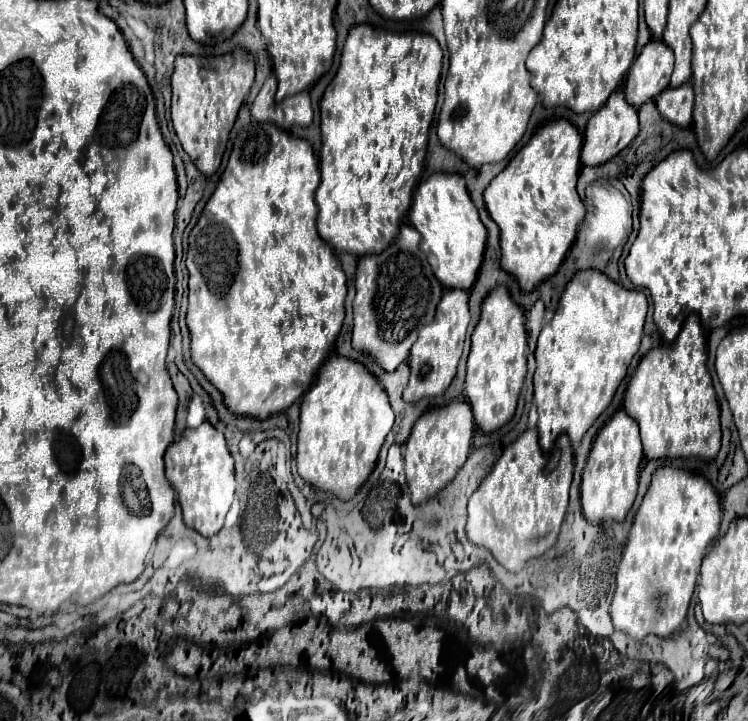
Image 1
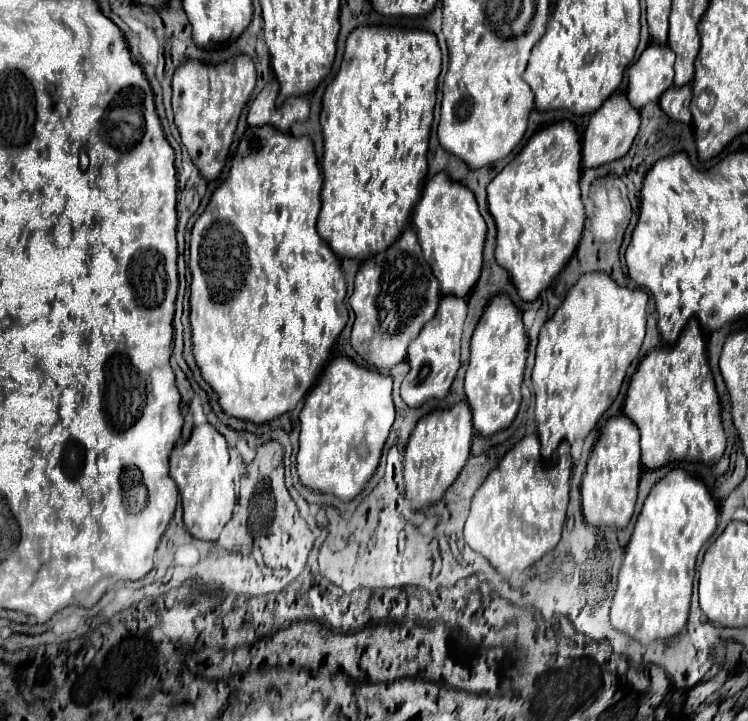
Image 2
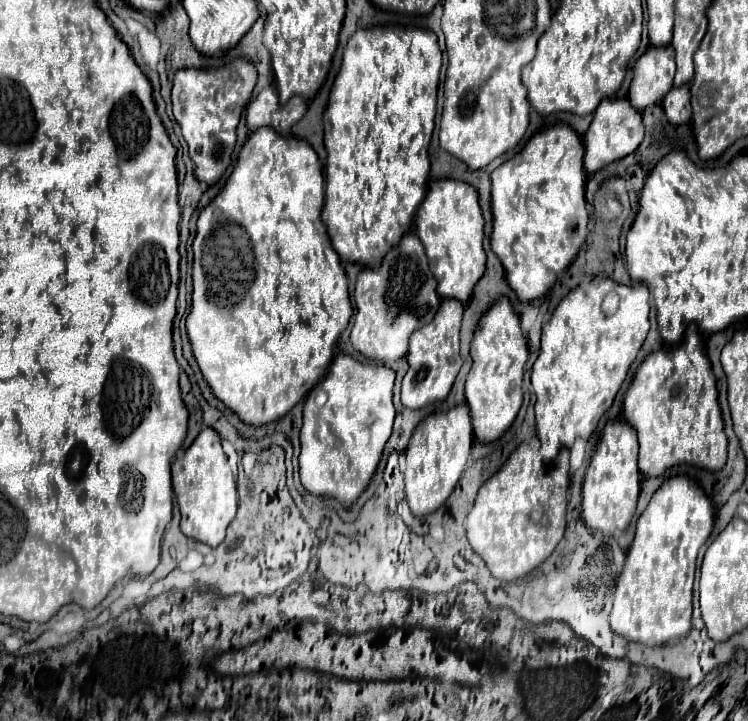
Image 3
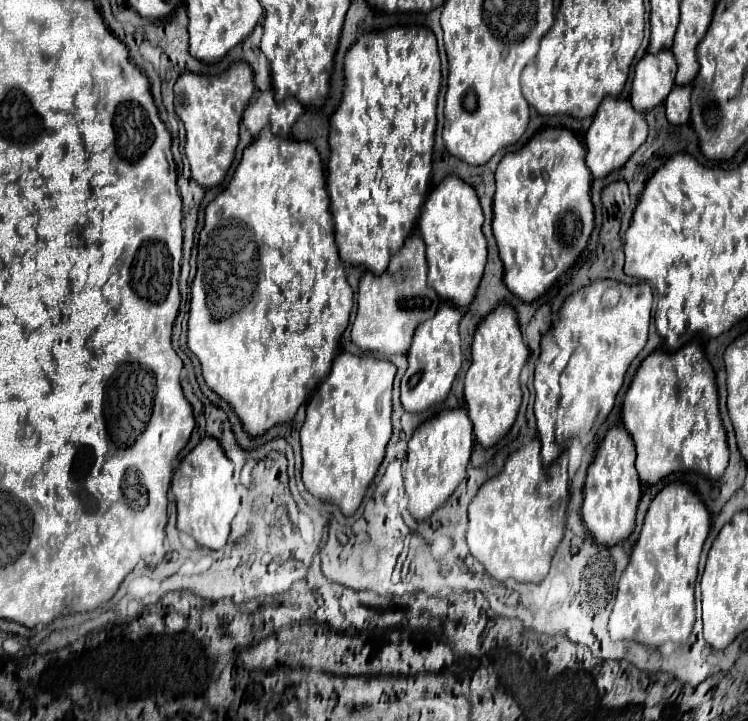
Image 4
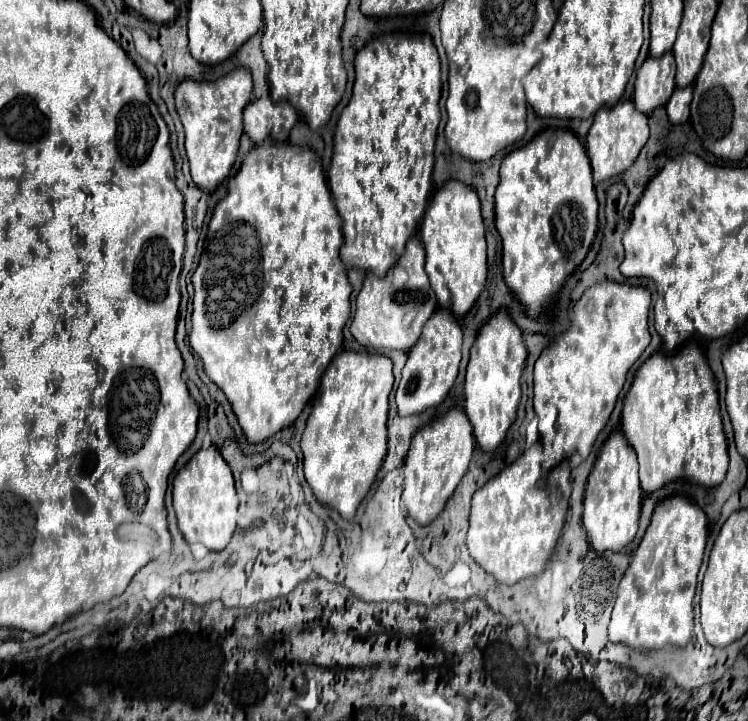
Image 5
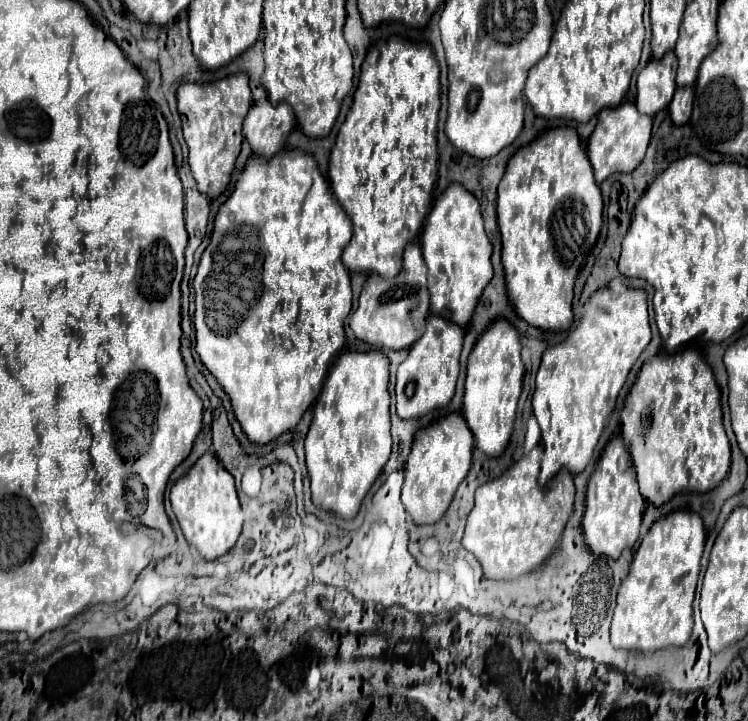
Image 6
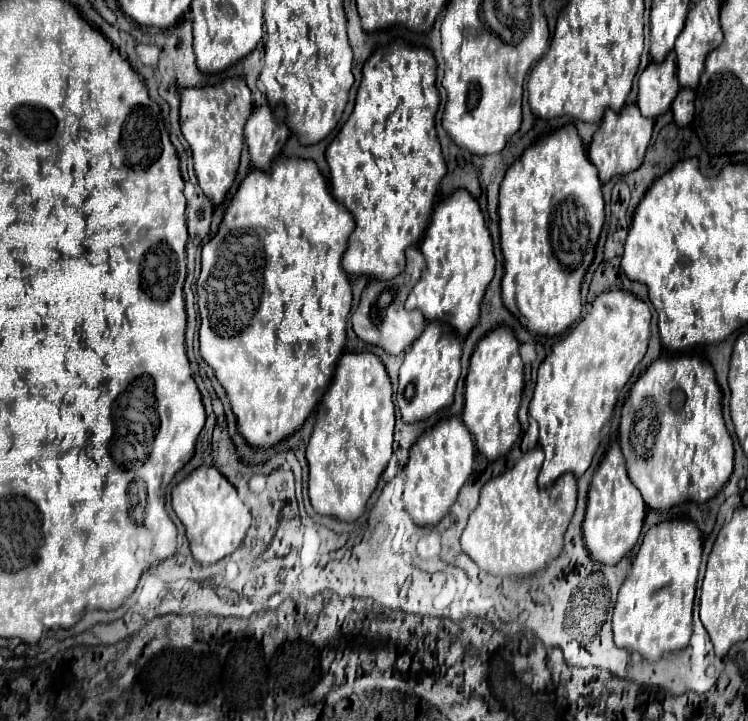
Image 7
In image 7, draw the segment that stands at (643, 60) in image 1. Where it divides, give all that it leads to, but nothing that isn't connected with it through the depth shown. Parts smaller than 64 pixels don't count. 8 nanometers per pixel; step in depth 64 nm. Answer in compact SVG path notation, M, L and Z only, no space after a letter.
M670 52L664 62L652 62L640 74L636 104L644 116L656 118L670 108L678 90L680 86L676 78L676 54Z

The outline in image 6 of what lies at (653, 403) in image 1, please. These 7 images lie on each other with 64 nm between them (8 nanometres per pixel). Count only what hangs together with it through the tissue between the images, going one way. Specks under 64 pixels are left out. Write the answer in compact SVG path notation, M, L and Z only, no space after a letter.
M694 350L656 354L644 362L620 414L622 438L636 464L640 494L660 506L682 490L714 490L730 470L730 444L722 426L720 390L712 368Z

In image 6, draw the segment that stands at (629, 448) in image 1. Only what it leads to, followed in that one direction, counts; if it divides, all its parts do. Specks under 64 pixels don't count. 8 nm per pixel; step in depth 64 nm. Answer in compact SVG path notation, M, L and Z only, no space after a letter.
M614 436L606 444L594 468L594 474L590 476L590 482L588 482L586 512L582 518L582 528L584 528L586 544L596 556L618 558L622 550L632 548L638 540L646 500L640 496L636 488L636 476L632 472L632 456L628 456L626 452L628 450L624 448L622 438Z

